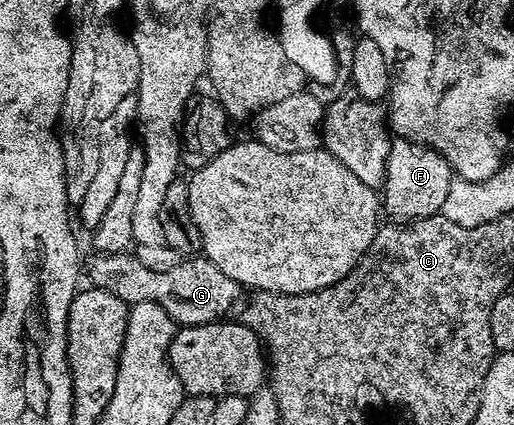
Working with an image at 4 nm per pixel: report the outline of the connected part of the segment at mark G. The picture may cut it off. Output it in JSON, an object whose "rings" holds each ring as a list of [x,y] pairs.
{"rings":[[[131,251],[101,252],[93,255],[93,260],[86,264],[86,276],[89,276],[91,287],[101,288],[131,306],[138,302],[154,302],[166,310],[166,314],[177,325],[215,324],[236,304],[242,293],[241,285],[234,282],[214,262],[203,255],[196,254],[191,258],[181,259],[178,266],[170,270],[150,270],[142,266]]]}

